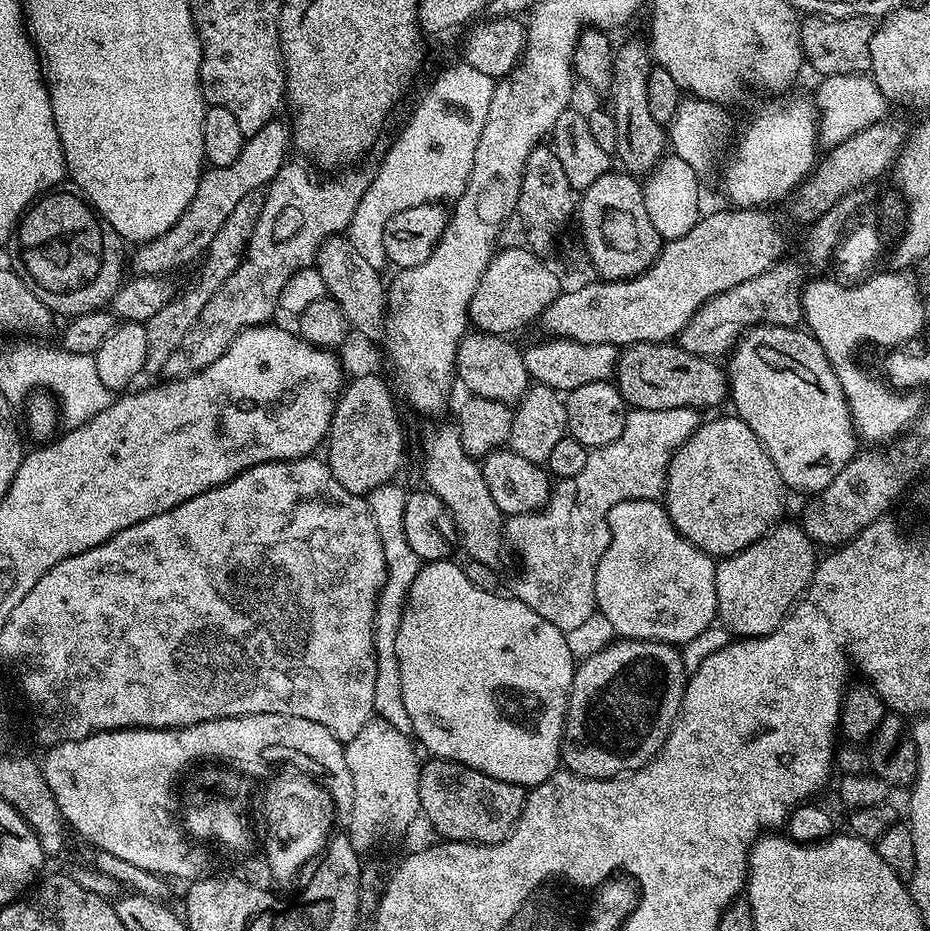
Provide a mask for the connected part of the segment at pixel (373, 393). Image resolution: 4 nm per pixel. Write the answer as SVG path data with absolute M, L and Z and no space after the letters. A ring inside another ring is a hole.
M380 376L351 377L341 391L326 437L326 463L350 494L367 497L369 492L397 479L396 471L404 460L404 432L395 408L392 394Z

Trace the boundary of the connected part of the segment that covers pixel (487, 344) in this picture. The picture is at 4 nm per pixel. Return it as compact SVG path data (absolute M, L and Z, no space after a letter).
M479 330L469 331L460 340L456 355L455 379L465 388L468 396L488 398L509 406L520 403L530 387L523 351L511 344L508 336L495 336Z

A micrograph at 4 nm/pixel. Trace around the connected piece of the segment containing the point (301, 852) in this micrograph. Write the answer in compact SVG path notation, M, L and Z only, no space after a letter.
M288 768L269 781L264 794L264 823L274 828L282 826L282 832L270 832L266 836L264 850L266 862L273 880L286 886L293 882L300 868L315 859L331 835L335 808L332 796L319 781L299 769Z

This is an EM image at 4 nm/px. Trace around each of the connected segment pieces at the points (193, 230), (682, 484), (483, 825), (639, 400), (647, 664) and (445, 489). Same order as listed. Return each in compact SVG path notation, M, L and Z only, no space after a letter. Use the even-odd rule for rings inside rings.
M274 118L258 134L245 141L242 153L230 166L209 167L201 175L198 190L182 218L166 235L145 241L134 250L136 252L133 258L132 255L130 258L131 271L133 268L132 272L138 276L165 277L196 259L199 261L207 253L210 242L217 237L238 202L246 194L267 187L277 176L278 170L287 163L288 148L290 152L291 146L289 125L280 121L280 118Z
M729 414L729 416L720 416L717 420L705 419L700 427L697 428L696 433L674 454L674 458L668 467L668 481L664 483L662 503L668 512L668 517L672 520L672 525L674 525L691 544L698 546L703 552L708 553L708 555L713 558L723 558L740 552L746 546L750 546L755 540L763 538L763 536L770 531L773 525L781 519L780 511L784 508L784 495L786 495L786 489L780 480L778 470L774 466L770 454L762 446L760 439L754 434L754 430L750 430L750 426L746 426L746 422L741 420L739 416Z
M439 758L429 759L429 764L426 763L420 770L420 812L422 816L432 824L433 830L437 837L443 838L445 841L450 840L463 840L469 844L500 844L508 836L508 833L512 831L516 826L516 820L520 816L520 811L524 808L524 797L526 795L526 789L522 784L507 784L502 782L498 778L494 778L490 774L485 772L479 772L474 770L470 766L465 764L459 764L456 760L441 760Z
M645 342L627 345L619 353L614 383L624 396L625 405L642 410L674 410L675 408L716 408L730 396L728 374L715 359L688 353L676 342Z
M617 639L608 643L597 653L590 654L575 665L572 674L572 691L568 694L568 709L564 715L564 737L560 739L560 759L567 771L575 776L585 776L588 780L610 780L614 776L622 776L629 772L637 772L648 761L656 757L656 753L671 734L676 718L680 714L680 707L684 701L684 686L686 683L686 669L683 655L673 645L663 644L660 640L626 640Z
M455 423L444 424L428 440L424 448L424 480L427 491L433 492L444 504L456 523L458 544L468 551L467 559L477 560L486 566L499 569L504 560L506 541L504 539L504 520L498 506L494 504L481 465L473 456L466 454L462 446L460 429Z

